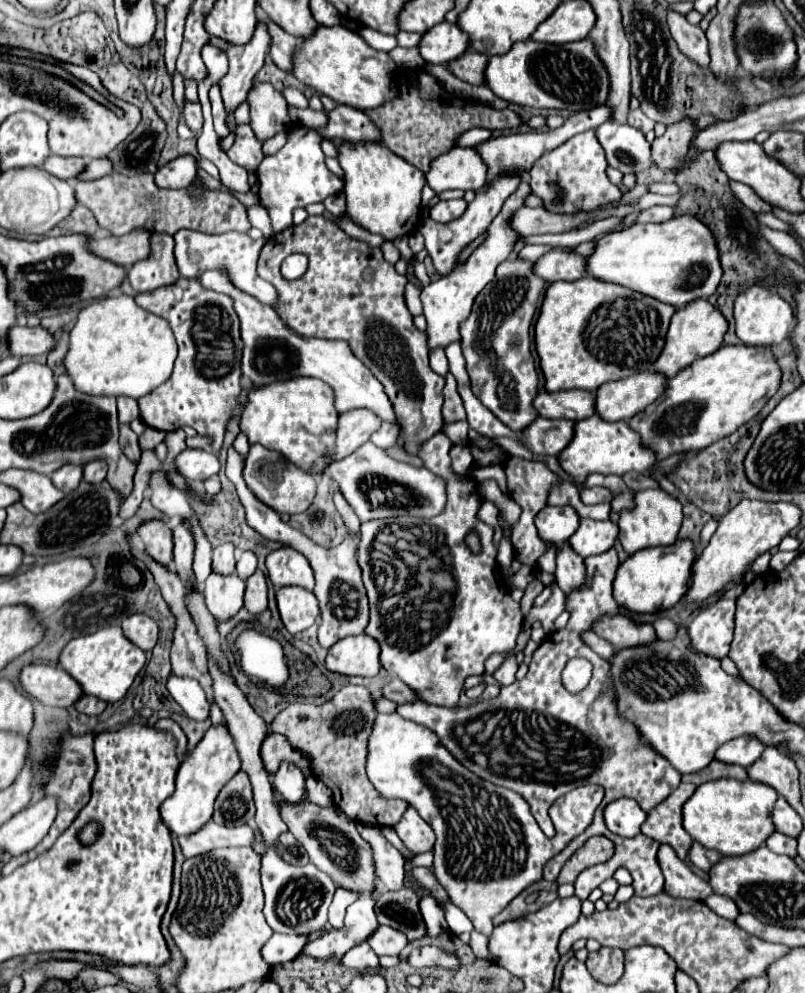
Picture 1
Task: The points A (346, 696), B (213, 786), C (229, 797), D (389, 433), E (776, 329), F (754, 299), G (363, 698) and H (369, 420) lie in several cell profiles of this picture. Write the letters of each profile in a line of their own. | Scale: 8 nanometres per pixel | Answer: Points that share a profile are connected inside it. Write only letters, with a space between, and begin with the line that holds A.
A G
B
C
D
E F
H

